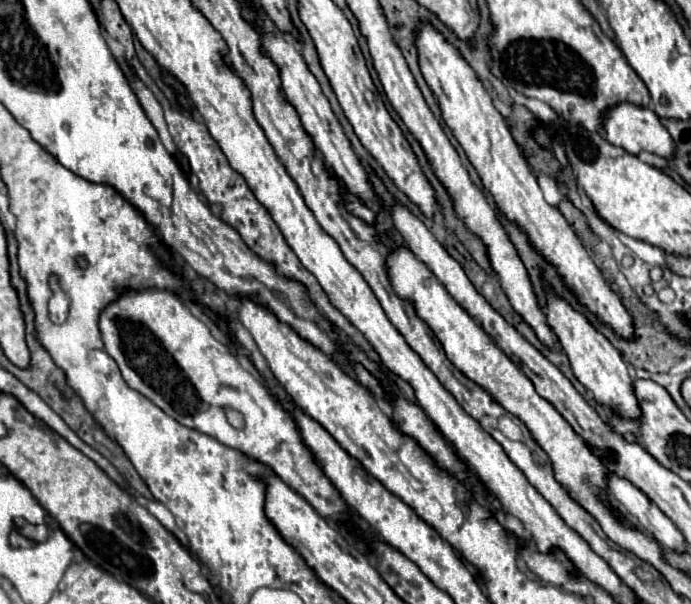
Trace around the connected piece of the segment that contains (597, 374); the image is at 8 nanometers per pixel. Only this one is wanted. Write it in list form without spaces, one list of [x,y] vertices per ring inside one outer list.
[[[545,284],[545,290],[547,290],[547,302],[549,302],[547,304],[547,322],[553,328],[553,332],[557,334],[559,344],[571,362],[571,370],[573,370],[575,378],[587,390],[591,390],[595,400],[603,408],[607,408],[609,412],[619,414],[621,418],[627,418],[627,420],[639,420],[641,418],[641,406],[639,406],[639,400],[635,396],[633,378],[631,378],[627,364],[623,362],[621,354],[613,348],[613,344],[601,332],[597,332],[585,320],[585,316],[575,312],[565,300],[557,298],[547,284]]]

